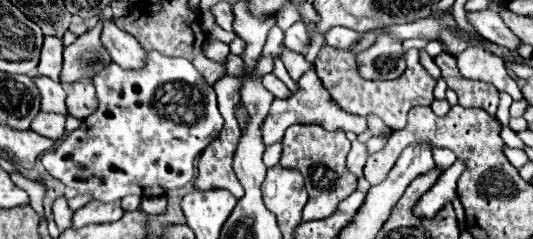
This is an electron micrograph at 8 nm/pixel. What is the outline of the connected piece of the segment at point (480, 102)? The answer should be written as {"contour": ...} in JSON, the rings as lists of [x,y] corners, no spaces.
{"contour":[[[442,52],[440,56],[436,56],[436,64],[442,68],[442,78],[446,80],[448,88],[452,88],[458,94],[458,102],[462,106],[480,106],[490,115],[495,115],[498,108],[498,94],[500,94],[496,86],[488,82],[464,78],[452,54]]]}

